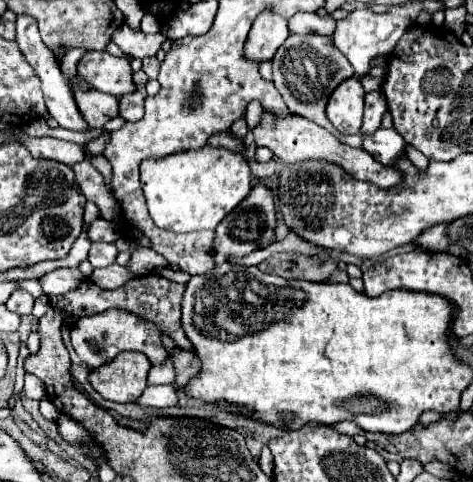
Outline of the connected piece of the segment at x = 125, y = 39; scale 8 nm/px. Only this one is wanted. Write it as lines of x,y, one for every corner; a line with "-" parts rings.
126,23
114,33
112,41
130,57
134,59
144,59
144,57
152,57
158,53
158,49
164,43
164,35
156,33
156,35
146,35
142,31
132,31

